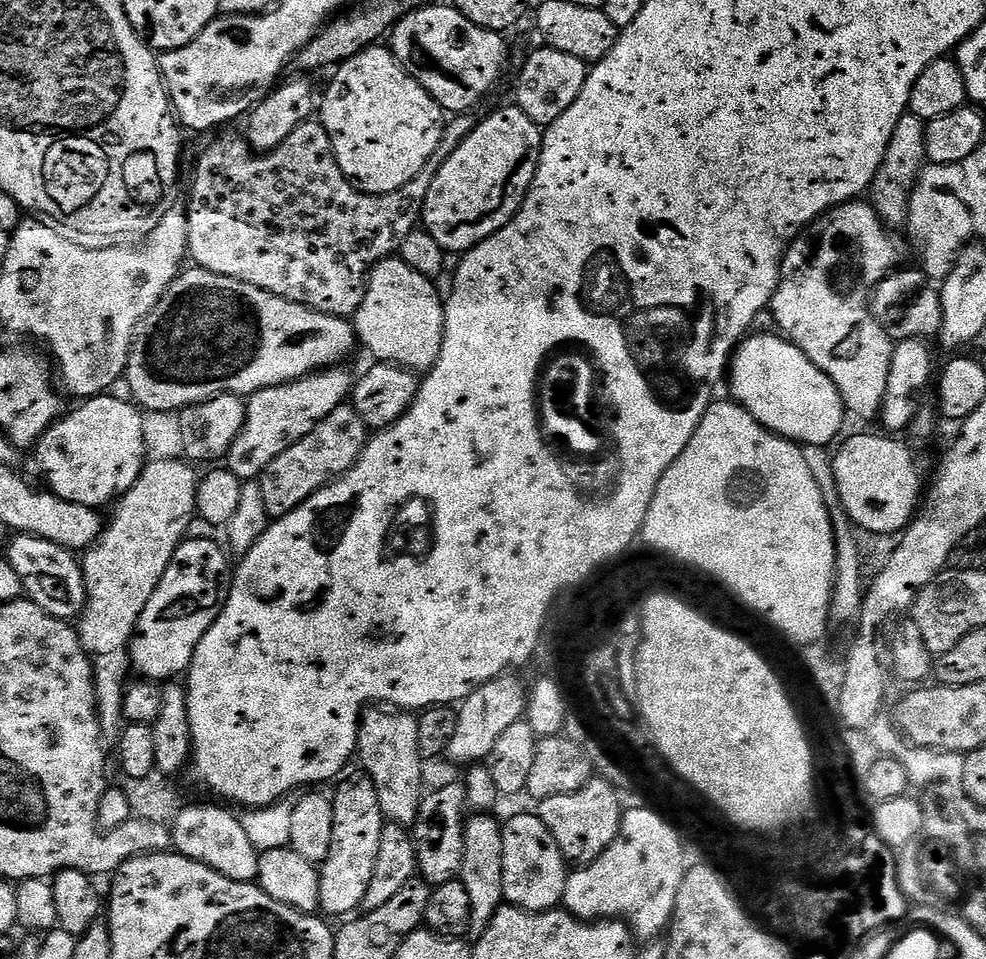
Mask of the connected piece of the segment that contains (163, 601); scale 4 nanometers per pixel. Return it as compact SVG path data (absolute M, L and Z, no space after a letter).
M191 538L185 539L178 547L176 547L176 553L172 559L172 565L166 570L166 574L162 578L162 582L158 582L158 586L154 590L154 594L150 598L150 602L146 602L146 610L142 610L142 618L138 618L138 626L136 631L132 633L132 640L128 646L128 660L130 661L130 668L137 673L137 677L143 678L149 682L168 682L179 674L187 673L188 667L192 664L194 658L194 650L198 646L198 642L202 642L202 638L206 634L206 630L210 630L210 626L216 620L216 615L220 613L222 607L222 597L226 592L226 577L230 572L230 564L228 568L229 557L226 555L225 549L215 544L212 540L191 540Z

